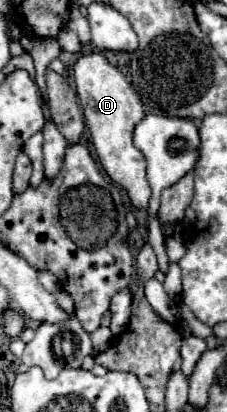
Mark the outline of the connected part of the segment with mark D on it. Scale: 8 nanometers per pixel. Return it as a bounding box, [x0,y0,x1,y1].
[74,52,150,208]

